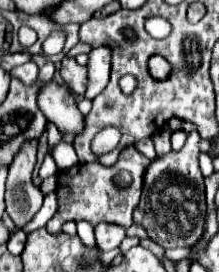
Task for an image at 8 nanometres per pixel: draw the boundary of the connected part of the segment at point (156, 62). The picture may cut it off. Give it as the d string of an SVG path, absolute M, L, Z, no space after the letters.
M152 55L148 61L148 67L150 67L150 75L154 79L164 79L170 73L170 63L160 55Z

